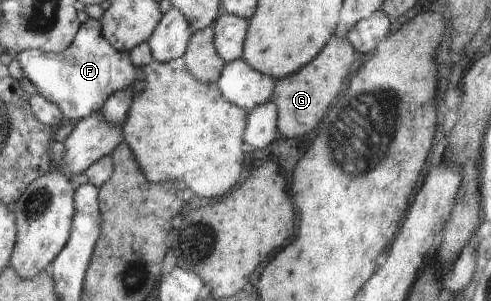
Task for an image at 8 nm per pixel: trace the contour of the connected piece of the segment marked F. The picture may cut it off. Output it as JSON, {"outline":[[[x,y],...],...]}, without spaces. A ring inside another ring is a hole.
{"outline":[[[89,18],[89,20],[86,23],[81,24],[81,27],[76,37],[76,41],[73,42],[73,45],[67,51],[61,53],[47,53],[43,50],[27,50],[18,54],[17,59],[20,61],[21,67],[23,67],[25,76],[27,76],[28,79],[37,87],[37,91],[39,91],[39,93],[43,94],[45,97],[48,97],[50,100],[53,100],[53,103],[56,103],[57,105],[61,106],[61,109],[63,109],[63,111],[65,112],[66,121],[69,121],[69,119],[75,119],[75,121],[79,121],[80,119],[83,119],[84,117],[87,117],[92,113],[99,112],[102,108],[102,105],[107,101],[107,99],[109,99],[109,96],[111,94],[114,94],[116,91],[130,87],[133,81],[135,81],[138,70],[137,67],[133,65],[133,62],[131,61],[128,52],[117,51],[103,37],[102,23],[100,22],[100,20],[96,20],[95,18]]]}

